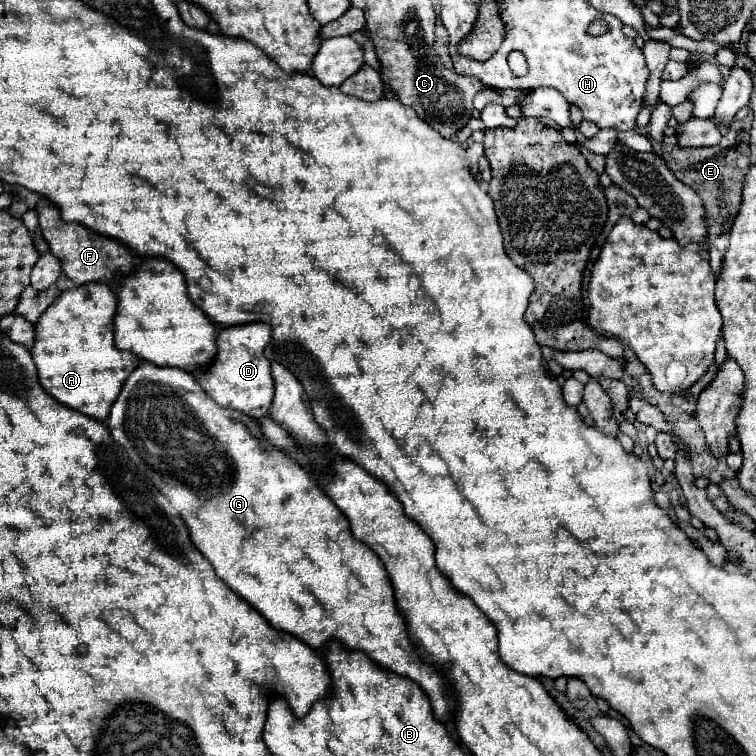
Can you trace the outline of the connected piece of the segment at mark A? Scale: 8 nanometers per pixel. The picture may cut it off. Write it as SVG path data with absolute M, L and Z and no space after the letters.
M86 283L62 291L34 325L34 345L30 349L44 391L58 403L98 421L108 417L122 383L140 361L136 355L114 347L114 313L116 293L108 283Z

